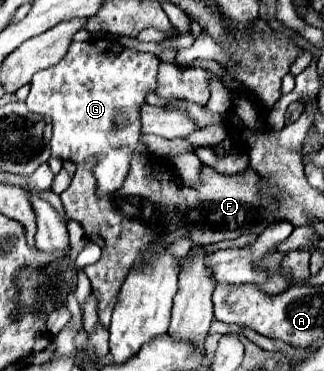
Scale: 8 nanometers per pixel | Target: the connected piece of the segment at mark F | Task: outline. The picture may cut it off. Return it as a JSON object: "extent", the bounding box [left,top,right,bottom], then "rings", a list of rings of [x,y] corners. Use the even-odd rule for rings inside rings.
{"extent":[61,154,275,326],"rings":[[[135,154],[123,186],[117,192],[101,198],[97,194],[97,180],[93,176],[95,160],[89,158],[75,166],[77,172],[73,182],[61,194],[61,200],[67,218],[79,222],[91,242],[99,244],[99,236],[105,242],[99,244],[103,250],[101,260],[83,268],[99,300],[97,310],[99,322],[103,326],[111,324],[111,312],[117,304],[117,294],[133,264],[139,264],[153,246],[173,244],[181,238],[191,238],[193,244],[217,244],[241,234],[261,234],[267,224],[275,222],[271,220],[275,204],[259,198],[261,184],[249,184],[249,178],[237,174],[219,174],[205,164],[199,174],[199,184],[187,186],[181,182],[175,170],[161,164],[155,172],[149,160]]]}

